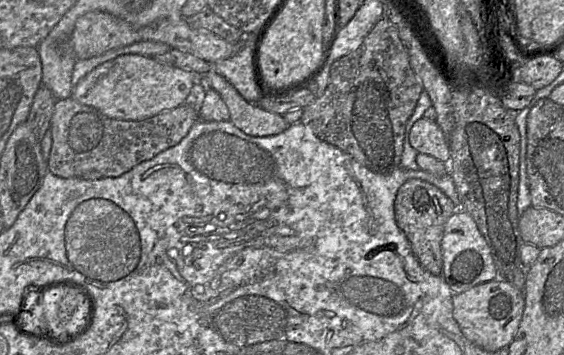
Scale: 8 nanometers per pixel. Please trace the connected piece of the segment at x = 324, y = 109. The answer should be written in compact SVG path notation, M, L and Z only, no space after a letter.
M383 17L356 50L332 64L329 84L324 94L303 108L300 121L311 128L319 139L351 155L371 171L387 174L401 167L405 128L422 91L423 86L410 65L409 55L396 26Z

